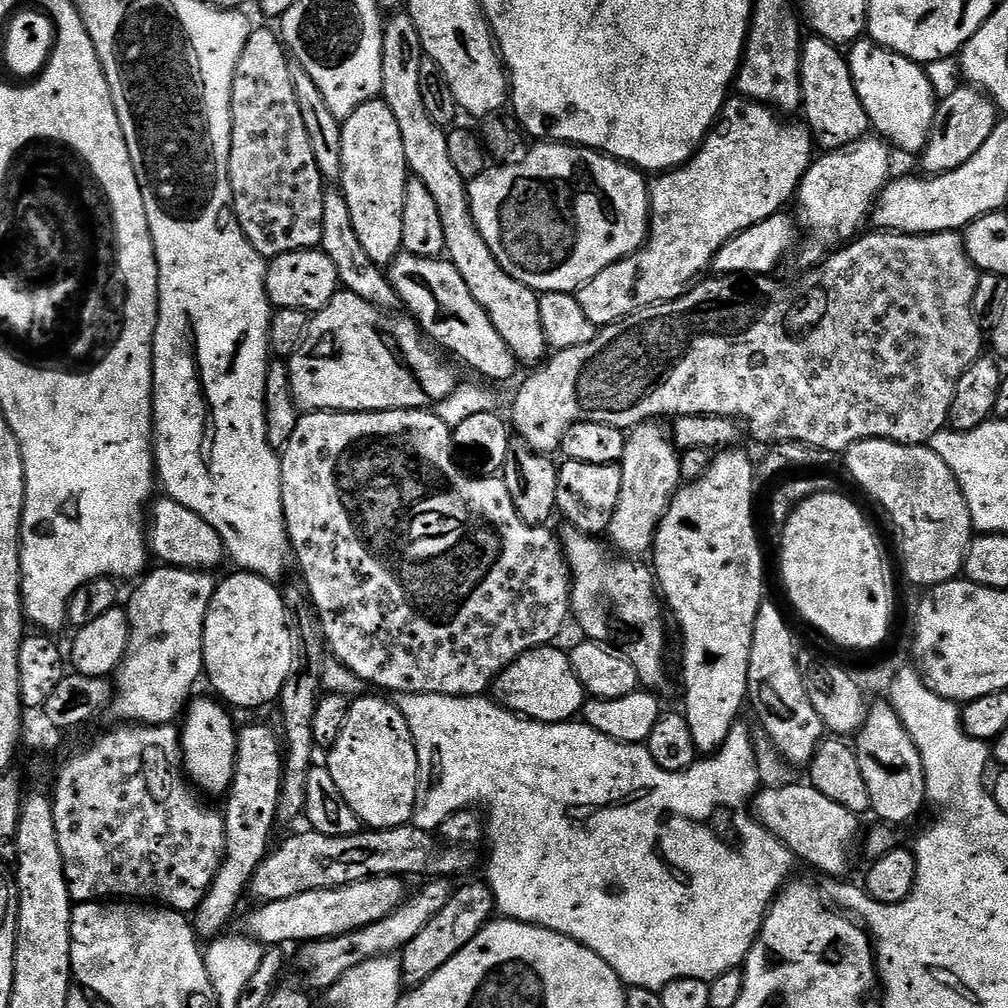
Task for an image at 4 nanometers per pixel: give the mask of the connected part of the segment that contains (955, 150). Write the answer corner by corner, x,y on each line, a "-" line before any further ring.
963,86
956,88
948,97
941,99
936,106
936,117
932,123
932,132
928,135
928,145
919,153
918,160
929,176
941,176
950,170
958,170
962,162
970,162
982,146
986,146
986,138
996,129
998,109
989,96
978,88

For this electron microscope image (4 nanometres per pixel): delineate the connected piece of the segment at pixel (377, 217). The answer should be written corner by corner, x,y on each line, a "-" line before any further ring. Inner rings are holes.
382,98
358,106
358,110
350,114
350,118
342,121
342,170
338,184
350,206
350,219
358,233
358,242
362,242
362,250
366,250
366,254
376,265
391,265
404,247
402,206
406,202
409,179
408,159
406,150
402,150
402,134
398,130
398,118
394,118
394,110
390,110
390,106
386,106

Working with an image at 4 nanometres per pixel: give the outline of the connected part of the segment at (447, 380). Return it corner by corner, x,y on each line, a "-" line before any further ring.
347,290
336,292
334,298
330,298
328,305
309,319
308,333
302,342
302,346
293,356
287,357
288,369
290,370
290,386
292,387
296,403
300,405
301,409
309,412
385,412
395,408
423,408
428,410
435,405
441,404
457,388
458,378
452,373
451,366
443,360
443,358
445,359
443,355
440,355
441,357
435,356
427,348
429,345
426,343
425,337
422,335
421,329
415,320
404,314
397,315
395,317
397,319
395,328
387,319
389,317
383,311
358,297
357,294

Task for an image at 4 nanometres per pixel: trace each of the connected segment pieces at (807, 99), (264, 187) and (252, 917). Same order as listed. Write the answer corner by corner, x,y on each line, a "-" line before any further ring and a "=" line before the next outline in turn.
805,39
800,49
800,85
804,95
802,116
805,116
803,119
812,133
815,147
834,152
869,135
868,115
856,93
845,53
828,40
811,39
=
256,26
246,38
246,46
242,46
242,58
238,58
232,83
232,141
228,159
232,210
250,246
265,258
319,249
322,238
326,181
318,170
318,162
314,162
310,134
306,134
302,110
298,110
294,78
290,74
292,63
283,39
268,28
=
371,876
368,880
354,882
350,886
310,890
306,894
294,894
294,898
261,903
257,912
249,914
247,931
253,940
264,946
281,944
287,940
307,942
344,936
347,932
365,928
386,918
395,908
399,908
406,899
404,884
405,881
399,876

